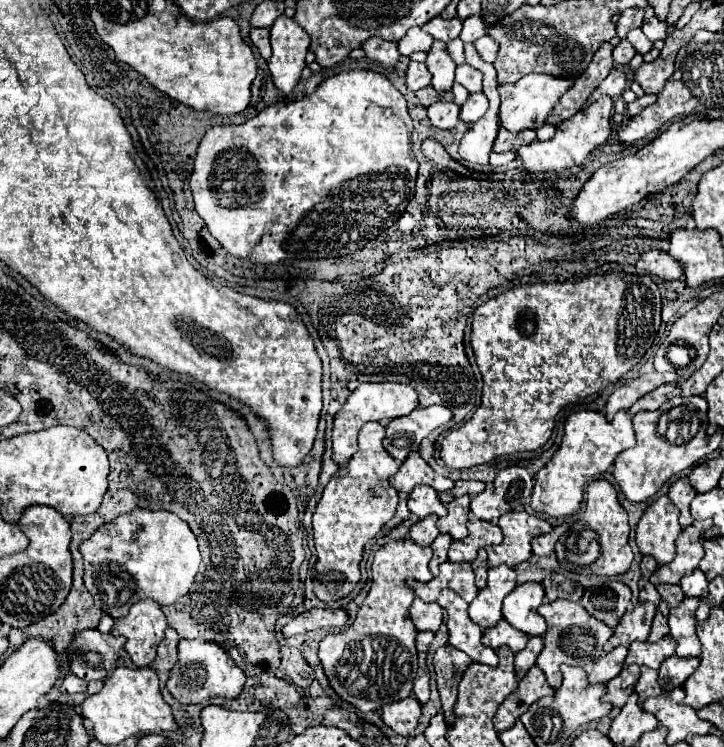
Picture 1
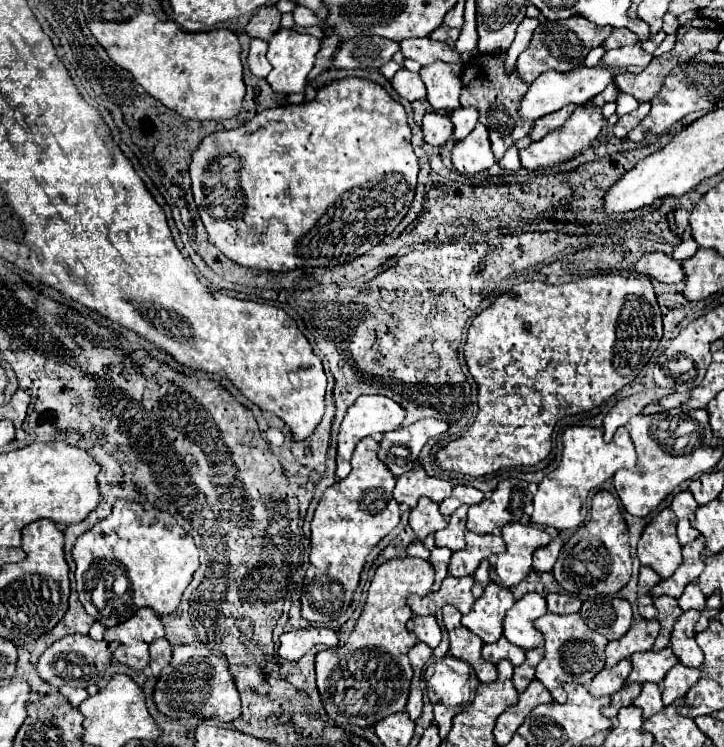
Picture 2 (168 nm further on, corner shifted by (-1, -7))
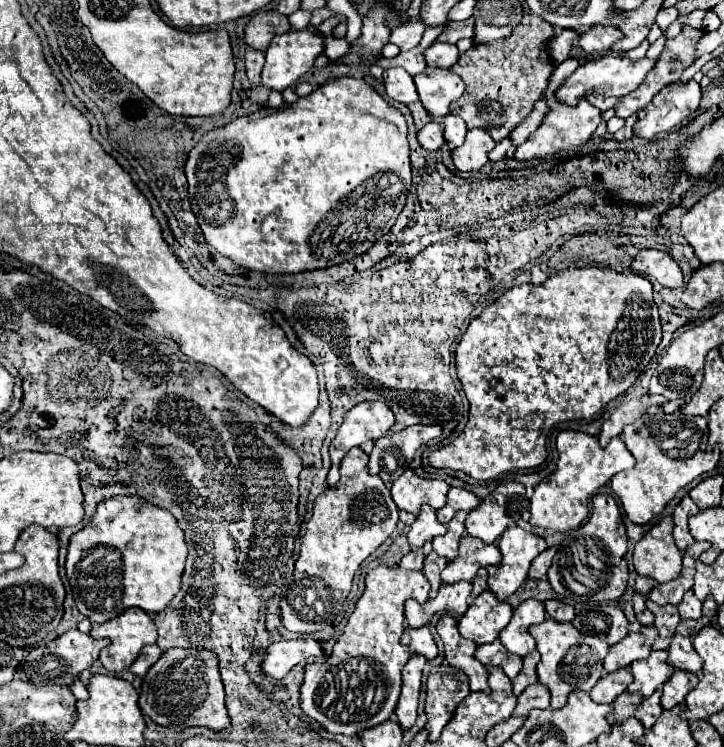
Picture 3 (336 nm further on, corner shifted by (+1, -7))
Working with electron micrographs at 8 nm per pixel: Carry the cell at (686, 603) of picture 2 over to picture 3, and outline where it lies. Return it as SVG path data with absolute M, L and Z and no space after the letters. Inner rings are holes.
M686 591L684 599L678 603L678 613L682 619L698 619L700 617L700 611L702 611L702 601L696 599L694 591Z

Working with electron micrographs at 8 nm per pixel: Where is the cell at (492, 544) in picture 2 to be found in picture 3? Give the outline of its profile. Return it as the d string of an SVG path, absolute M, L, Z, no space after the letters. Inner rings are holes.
M464 535L460 541L460 553L454 561L446 565L442 571L444 583L456 583L456 581L472 581L476 571L480 567L498 565L502 559L500 549L496 545L486 545L484 541L478 541L476 537Z

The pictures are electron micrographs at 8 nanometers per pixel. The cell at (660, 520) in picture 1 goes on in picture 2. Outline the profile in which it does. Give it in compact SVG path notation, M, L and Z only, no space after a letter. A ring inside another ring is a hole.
M662 509L638 541L640 563L654 569L662 579L668 579L682 563L682 545L676 537L676 523L674 511Z

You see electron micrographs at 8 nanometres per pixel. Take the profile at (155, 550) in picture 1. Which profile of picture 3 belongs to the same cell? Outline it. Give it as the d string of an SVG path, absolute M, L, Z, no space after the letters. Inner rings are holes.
M118 495L98 505L88 527L72 535L66 575L78 611L92 623L104 623L130 607L160 613L180 589L188 547L172 513L140 497Z

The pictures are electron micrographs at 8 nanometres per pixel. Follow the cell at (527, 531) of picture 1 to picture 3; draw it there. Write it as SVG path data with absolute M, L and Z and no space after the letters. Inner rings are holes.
M508 527L498 539L502 561L496 567L488 567L488 587L498 599L508 599L528 577L528 567L534 557L546 549L546 541L520 527Z

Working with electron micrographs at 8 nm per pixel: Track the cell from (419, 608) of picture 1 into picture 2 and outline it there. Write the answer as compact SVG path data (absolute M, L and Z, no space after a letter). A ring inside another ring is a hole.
M414 615L410 621L408 621L408 631L412 631L418 641L426 643L430 649L436 649L440 639L442 639L442 633L440 633L440 627L436 623L436 619L430 615L430 617L418 617Z

